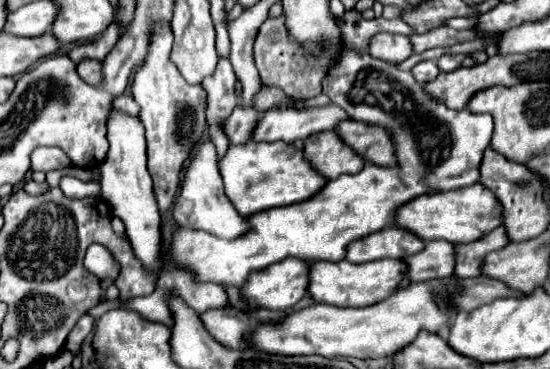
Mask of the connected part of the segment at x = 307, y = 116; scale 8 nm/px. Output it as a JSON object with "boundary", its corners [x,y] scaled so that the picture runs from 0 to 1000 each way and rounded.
{"boundary":[[[609,282],[558,298],[493,298],[482,304],[478,325],[467,336],[460,379],[482,385],[555,379],[573,358],[609,352],[609,336],[616,336],[616,325],[635,325],[635,314],[631,304],[624,304],[624,293]]]}

